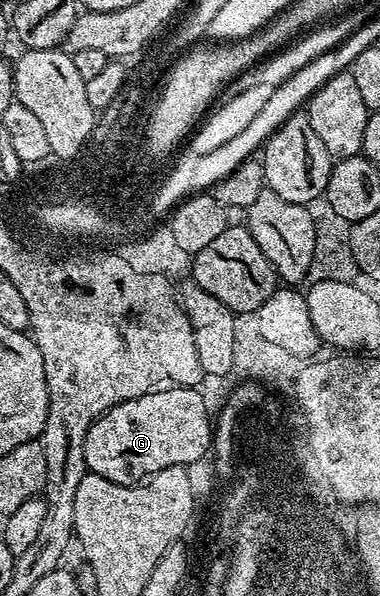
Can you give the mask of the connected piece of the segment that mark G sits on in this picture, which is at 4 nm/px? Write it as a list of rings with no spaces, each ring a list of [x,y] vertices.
[[[164,387],[154,393],[146,393],[137,399],[115,405],[103,413],[89,427],[85,435],[85,463],[88,470],[118,485],[134,485],[144,480],[143,473],[154,475],[174,465],[189,466],[194,461],[202,462],[207,452],[213,449],[213,417],[195,387]]]

